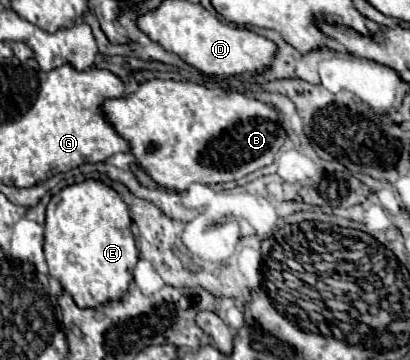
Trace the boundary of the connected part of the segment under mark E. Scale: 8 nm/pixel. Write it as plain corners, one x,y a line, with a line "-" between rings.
88,179
74,183
58,191
46,207
46,233
44,233
44,255
50,275
60,281
62,289
72,295
74,303
82,309
98,307
102,303
120,299
132,281
132,271
138,261
138,247
130,231
132,219
122,197
106,183

